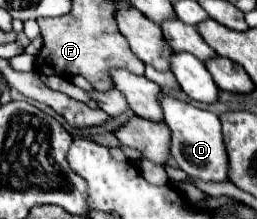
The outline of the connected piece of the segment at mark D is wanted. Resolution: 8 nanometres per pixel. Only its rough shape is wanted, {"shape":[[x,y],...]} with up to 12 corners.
{"shape":[[161,94],[171,156],[191,178],[229,180],[219,118]]}

